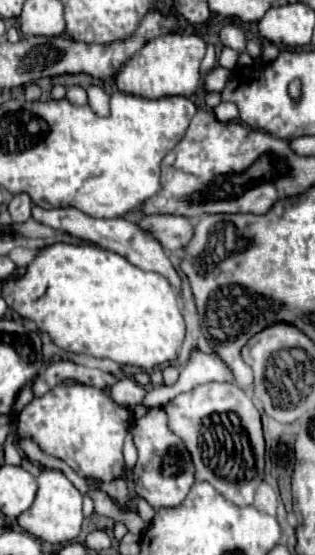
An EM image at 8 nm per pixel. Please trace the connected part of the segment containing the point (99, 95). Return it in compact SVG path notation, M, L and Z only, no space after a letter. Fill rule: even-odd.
M90 86L88 88L88 104L98 116L108 114L108 94L100 86Z

